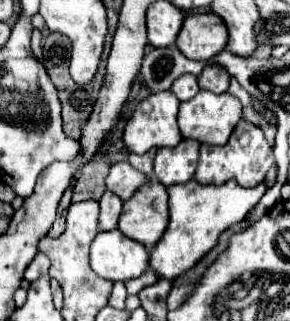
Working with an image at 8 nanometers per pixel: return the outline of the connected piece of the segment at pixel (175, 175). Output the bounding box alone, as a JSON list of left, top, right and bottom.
[154,140,200,184]

